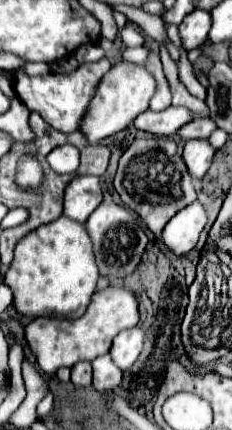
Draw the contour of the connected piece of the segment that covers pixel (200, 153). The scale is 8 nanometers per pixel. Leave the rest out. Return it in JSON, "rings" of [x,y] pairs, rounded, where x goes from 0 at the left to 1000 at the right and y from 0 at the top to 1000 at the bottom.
{"rings":[[[832,323],[797,333],[789,374],[832,416],[875,416],[875,407],[909,388],[918,365],[927,365],[927,347],[884,323]]]}

